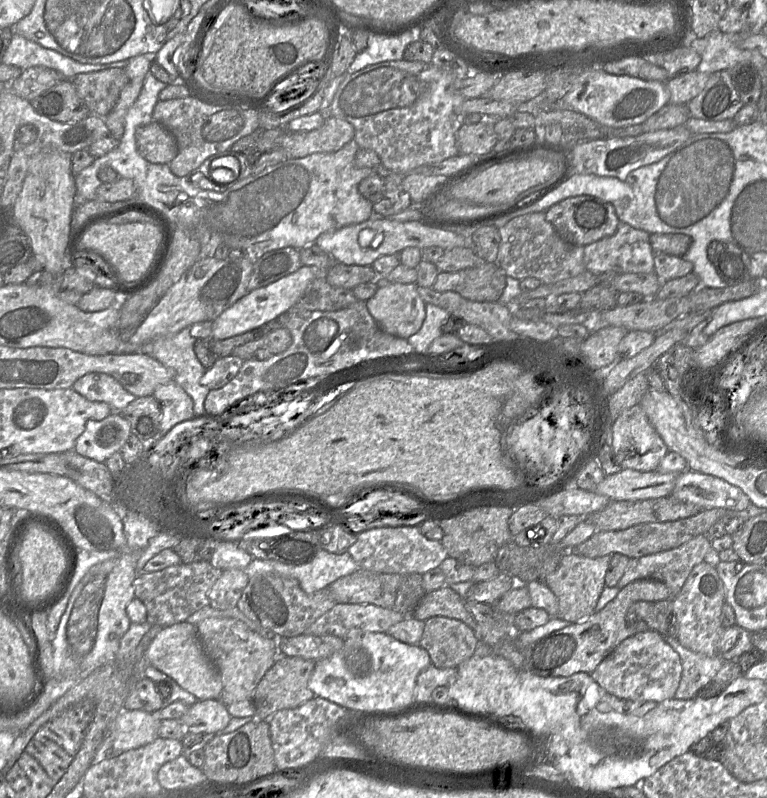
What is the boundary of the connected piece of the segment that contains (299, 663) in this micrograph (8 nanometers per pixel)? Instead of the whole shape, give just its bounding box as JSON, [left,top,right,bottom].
[252,656,315,720]

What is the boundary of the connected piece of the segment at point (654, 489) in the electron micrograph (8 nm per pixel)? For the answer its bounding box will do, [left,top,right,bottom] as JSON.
[594,469,679,501]

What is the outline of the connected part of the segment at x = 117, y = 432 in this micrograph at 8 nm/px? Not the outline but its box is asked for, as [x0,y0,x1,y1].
[73,412,130,463]

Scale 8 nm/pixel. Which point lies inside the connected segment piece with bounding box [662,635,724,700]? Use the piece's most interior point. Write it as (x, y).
(698, 670)

